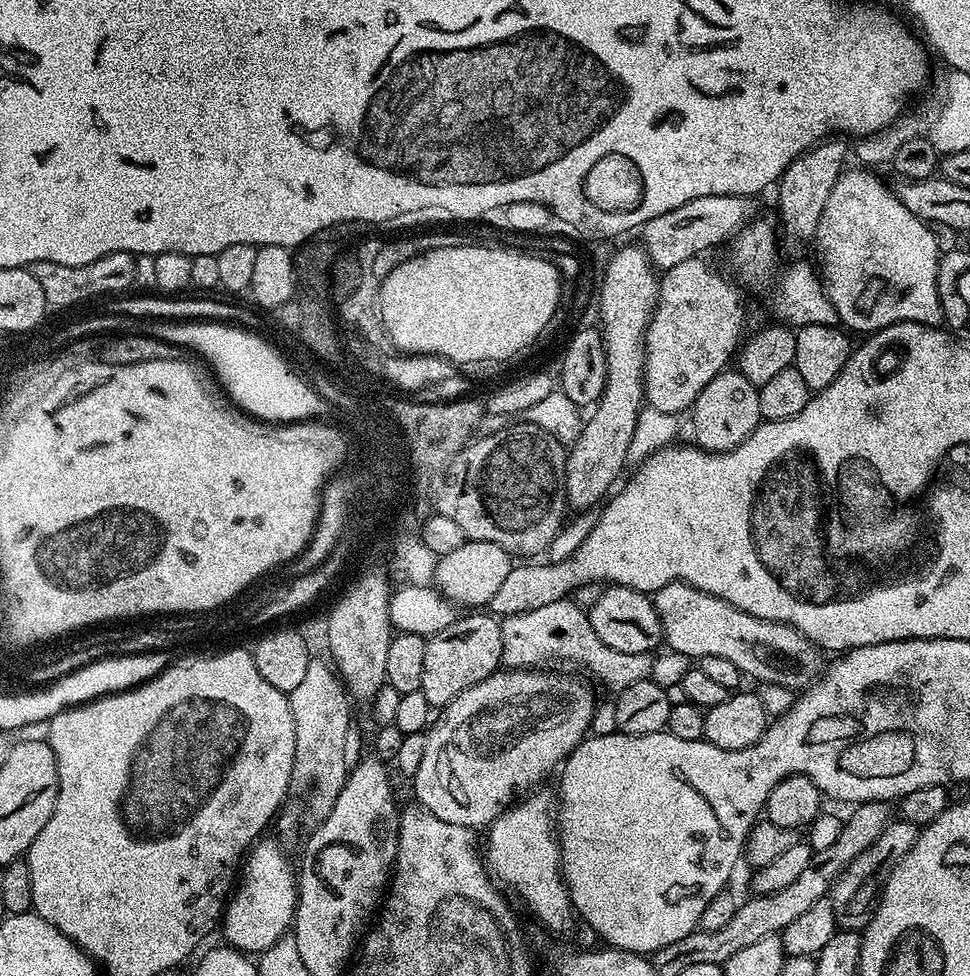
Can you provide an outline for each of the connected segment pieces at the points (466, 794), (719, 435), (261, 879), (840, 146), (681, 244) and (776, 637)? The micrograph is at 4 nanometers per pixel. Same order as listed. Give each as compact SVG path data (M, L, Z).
M498 670L492 676L487 676L482 682L462 690L462 694L458 694L449 704L445 704L443 708L439 709L438 715L431 721L430 727L427 729L426 754L422 754L422 766L416 768L414 777L416 796L420 799L417 800L419 807L430 810L430 814L442 818L442 822L454 822L458 826L480 830L503 814L505 808L517 799L518 794L535 789L539 785L536 783L546 779L552 771L553 775L568 759L568 755L580 745L580 741L589 735L588 727L591 726L592 715L596 712L595 694L582 681L576 679L580 678L572 674L561 674L556 670Z
M739 370L719 372L698 394L690 409L691 416L692 432L699 447L706 452L728 452L762 423L757 385L751 384Z
M268 839L257 840L247 853L239 881L240 889L238 884L222 913L222 932L224 928L224 936L228 939L225 941L245 954L262 953L285 939L291 929L292 918L296 915L297 869L293 861L292 864L288 861L283 846L276 840Z
M832 136L813 145L787 167L778 182L778 206L780 208L781 229L788 237L804 242L811 241L816 234L818 222L821 220L822 209L833 189L834 182L845 169L846 154L850 146L838 136Z
M707 196L706 198L694 198L690 202L686 202L686 206L678 206L666 214L658 214L658 218L647 220L642 225L642 233L644 232L642 247L652 259L653 265L660 270L678 266L678 262L703 257L708 254L704 252L718 247L719 244L724 243L725 245L728 241L731 241L732 237L739 234L746 225L757 219L756 202L758 202L756 196Z
M681 580L662 586L651 593L651 598L664 631L663 643L669 644L667 647L678 654L686 654L689 658L714 654L717 658L734 662L745 677L753 676L764 684L777 684L793 690L811 688L825 671L825 653L789 624L760 620Z

